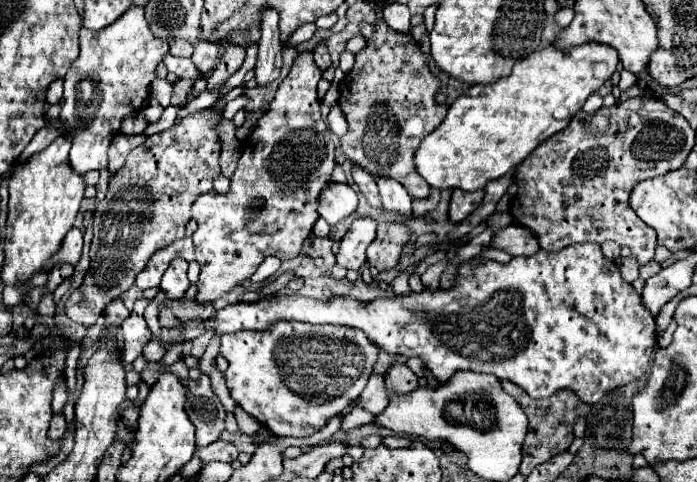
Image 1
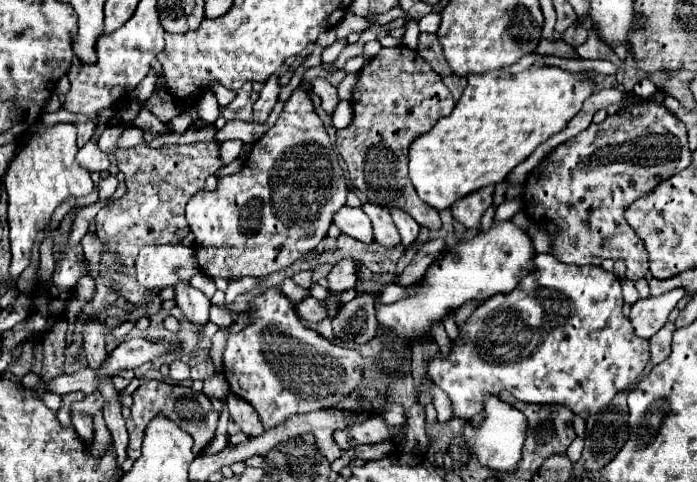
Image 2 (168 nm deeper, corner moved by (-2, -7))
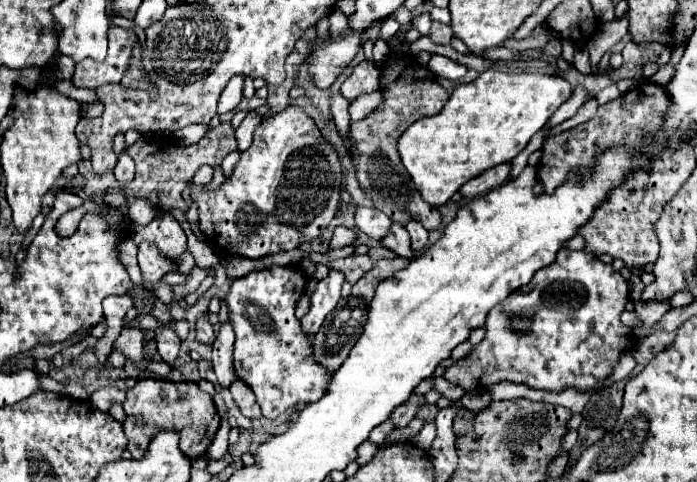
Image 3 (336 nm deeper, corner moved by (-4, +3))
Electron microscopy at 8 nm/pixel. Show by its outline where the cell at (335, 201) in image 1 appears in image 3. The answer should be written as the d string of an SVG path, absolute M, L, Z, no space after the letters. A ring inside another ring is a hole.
M357 208L355 224L367 236L371 236L375 240L381 240L391 230L393 222L381 210L375 210L375 208Z

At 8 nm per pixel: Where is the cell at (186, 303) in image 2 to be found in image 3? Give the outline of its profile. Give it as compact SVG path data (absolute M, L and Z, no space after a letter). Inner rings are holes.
M209 312L203 314L203 316L197 320L197 340L203 342L205 346L213 346L213 342L215 342L215 332L213 332L213 328L211 328L211 324L209 324L207 318L209 318Z

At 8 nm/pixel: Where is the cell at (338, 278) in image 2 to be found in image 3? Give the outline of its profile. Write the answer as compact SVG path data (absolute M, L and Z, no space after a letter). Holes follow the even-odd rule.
M331 270L329 276L315 286L315 292L311 298L311 308L301 318L301 326L307 336L315 336L319 332L325 316L337 306L337 302L341 298L343 282L345 282L345 276L337 270Z

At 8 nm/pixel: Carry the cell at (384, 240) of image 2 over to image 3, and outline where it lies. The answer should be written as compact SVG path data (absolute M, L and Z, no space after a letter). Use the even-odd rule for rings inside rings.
M393 224L391 232L381 240L381 244L385 248L393 250L401 258L409 258L409 260L413 258L413 250L411 250L411 244L409 244L409 234L401 224Z

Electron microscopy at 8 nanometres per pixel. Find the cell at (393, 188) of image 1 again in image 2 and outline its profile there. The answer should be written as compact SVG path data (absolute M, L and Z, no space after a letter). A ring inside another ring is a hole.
M391 208L391 216L393 216L393 222L401 234L403 246L409 246L419 234L419 224L407 212L401 212L401 208Z

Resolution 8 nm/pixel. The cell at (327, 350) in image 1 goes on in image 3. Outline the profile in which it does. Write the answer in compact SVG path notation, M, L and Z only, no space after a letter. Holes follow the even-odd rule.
M299 264L269 266L237 278L223 298L235 332L237 378L251 386L265 418L277 418L297 404L317 402L331 380L331 374L313 360L311 342L295 318L295 304L307 282L309 278L299 270Z

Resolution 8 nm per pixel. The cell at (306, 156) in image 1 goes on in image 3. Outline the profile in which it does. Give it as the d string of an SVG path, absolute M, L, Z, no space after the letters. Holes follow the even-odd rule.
M287 106L255 128L253 144L241 154L233 176L223 186L213 192L193 186L191 196L199 206L199 228L219 254L263 258L319 238L337 212L339 194L337 152L303 108Z

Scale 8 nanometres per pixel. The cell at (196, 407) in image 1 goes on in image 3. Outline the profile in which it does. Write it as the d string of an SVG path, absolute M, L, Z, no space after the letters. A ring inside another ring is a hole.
M155 378L137 380L137 384L127 390L127 398L121 406L125 410L123 428L129 438L127 450L131 452L135 460L143 458L153 436L163 430L179 432L179 448L183 450L183 454L187 454L187 458L191 460L201 458L207 452L209 444L213 442L221 422L217 408L213 404L213 398L207 392L199 390L199 386L193 382L173 384L173 382L155 380Z

